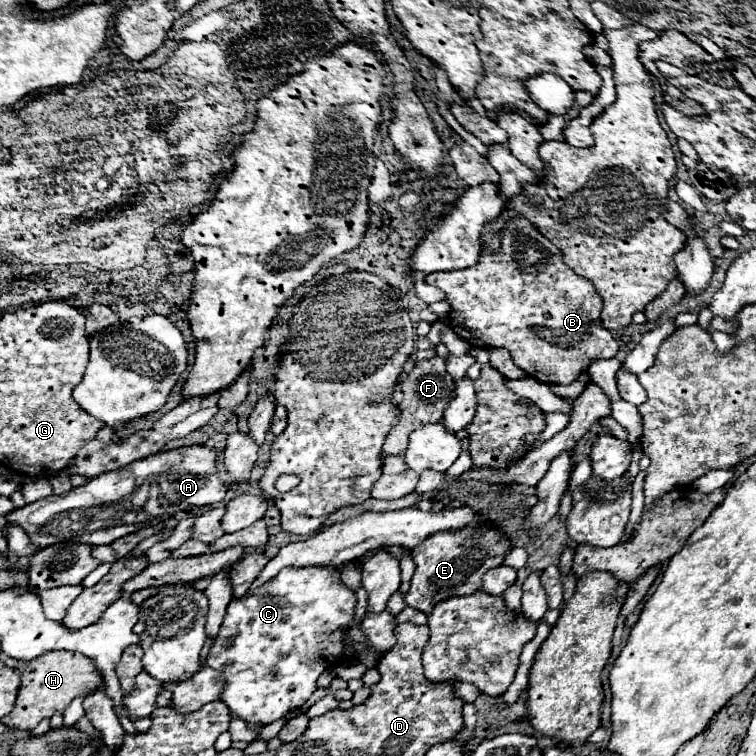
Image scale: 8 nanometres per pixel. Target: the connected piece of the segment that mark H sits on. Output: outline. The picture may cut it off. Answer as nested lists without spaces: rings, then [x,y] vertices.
[[[48,652],[32,662],[28,662],[22,684],[18,692],[18,702],[8,716],[4,716],[4,724],[16,730],[32,730],[44,718],[52,718],[54,712],[62,712],[76,696],[86,696],[104,688],[102,672],[82,654],[76,652]]]

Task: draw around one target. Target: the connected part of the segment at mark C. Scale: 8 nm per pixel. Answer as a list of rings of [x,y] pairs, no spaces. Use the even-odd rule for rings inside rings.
[[[310,566],[310,568],[282,568],[276,578],[268,580],[268,584],[262,584],[260,588],[256,588],[254,592],[248,592],[246,596],[232,598],[232,602],[228,604],[224,622],[220,626],[220,632],[218,632],[218,636],[216,636],[216,640],[214,640],[214,644],[212,644],[210,652],[208,652],[208,658],[204,662],[206,666],[210,666],[214,670],[220,670],[226,676],[226,686],[222,690],[222,694],[220,694],[220,700],[230,708],[230,714],[234,718],[240,718],[240,720],[248,722],[248,724],[262,724],[262,726],[266,726],[266,724],[272,724],[274,720],[282,718],[290,710],[300,708],[312,696],[312,692],[316,690],[316,680],[320,678],[320,674],[324,670],[328,670],[328,666],[334,660],[338,660],[338,656],[342,652],[338,648],[344,648],[344,652],[346,652],[346,646],[350,642],[348,630],[350,630],[352,622],[354,622],[354,610],[356,610],[356,594],[354,594],[354,590],[350,590],[348,586],[344,586],[344,582],[340,580],[340,570],[338,568],[320,568],[320,566]]]

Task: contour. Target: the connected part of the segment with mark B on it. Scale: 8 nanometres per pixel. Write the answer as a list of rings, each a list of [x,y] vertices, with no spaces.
[[[516,216],[500,232],[502,250],[480,256],[476,266],[452,272],[432,272],[426,282],[438,286],[452,304],[448,322],[452,330],[474,348],[508,348],[512,360],[532,378],[544,384],[572,384],[582,368],[598,358],[614,358],[618,340],[600,324],[602,298],[594,284],[562,262],[560,250],[544,238],[524,216]]]

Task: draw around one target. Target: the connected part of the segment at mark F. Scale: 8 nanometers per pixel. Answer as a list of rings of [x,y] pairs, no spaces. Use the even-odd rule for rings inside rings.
[[[434,356],[430,360],[416,362],[414,370],[402,378],[400,390],[402,390],[404,398],[398,404],[400,406],[398,424],[390,430],[390,436],[384,442],[382,458],[386,458],[386,456],[402,456],[404,448],[408,446],[408,434],[412,430],[416,430],[418,426],[436,424],[436,422],[442,420],[442,412],[444,412],[446,404],[450,402],[450,398],[454,396],[454,378],[446,372],[446,360],[440,358],[440,356]]]

